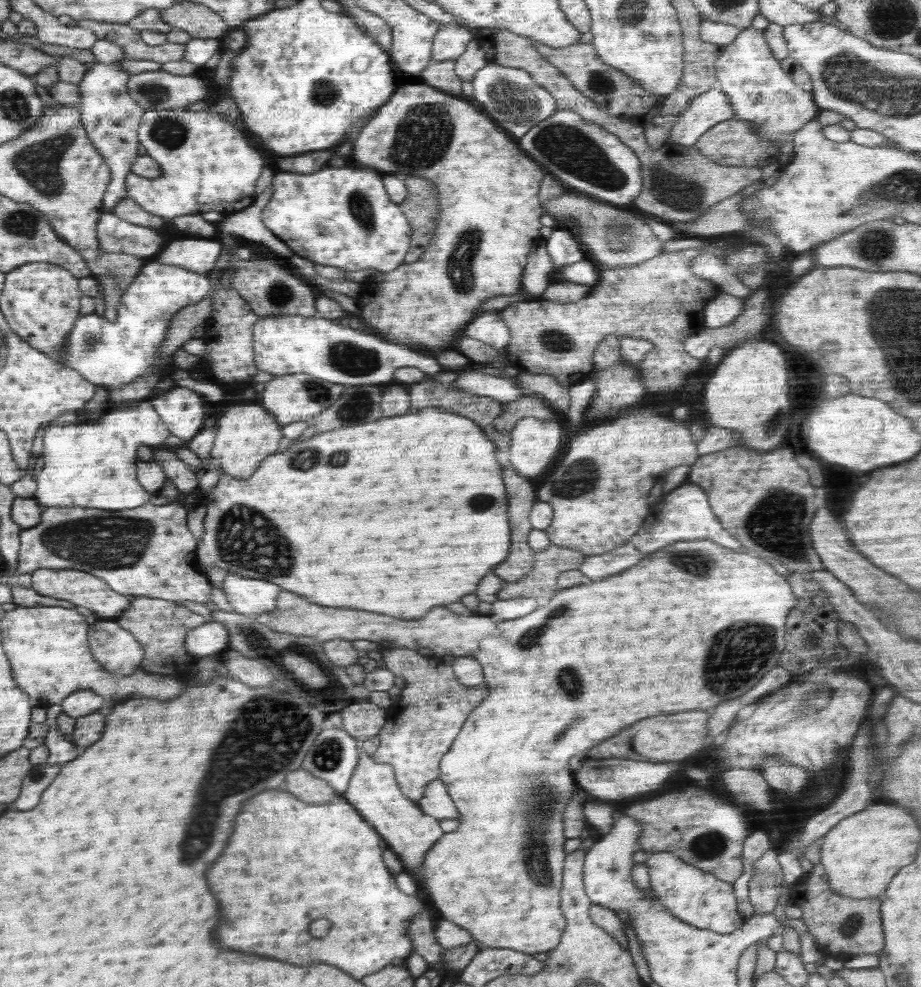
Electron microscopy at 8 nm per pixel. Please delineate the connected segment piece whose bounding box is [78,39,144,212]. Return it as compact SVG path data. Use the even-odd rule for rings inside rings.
M97 39L91 51L100 67L96 74L85 76L78 84L80 92L80 106L82 122L84 123L86 134L97 148L98 152L104 156L108 166L110 166L110 184L104 196L104 211L110 211L123 199L129 199L125 179L131 172L132 162L138 157L137 130L141 123L144 109L128 96L126 88L127 80L124 76L118 76L118 62L126 59L124 51L107 39Z

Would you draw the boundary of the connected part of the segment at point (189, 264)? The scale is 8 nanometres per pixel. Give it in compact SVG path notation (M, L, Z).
M186 237L163 246L157 255L157 262L208 275L216 266L220 254L221 243L218 239Z

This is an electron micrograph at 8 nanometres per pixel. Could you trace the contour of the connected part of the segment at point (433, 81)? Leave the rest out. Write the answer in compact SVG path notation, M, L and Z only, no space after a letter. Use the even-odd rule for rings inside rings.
M444 60L442 62L430 62L429 65L418 75L418 78L434 86L444 93L461 96L461 80L455 72L455 61Z

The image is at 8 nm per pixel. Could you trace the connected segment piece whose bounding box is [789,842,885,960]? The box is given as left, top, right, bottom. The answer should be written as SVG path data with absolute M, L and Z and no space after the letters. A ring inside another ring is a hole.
M816 842L806 846L802 856L811 861L813 870L806 872L792 884L794 887L791 888L789 904L800 906L803 912L800 920L829 957L844 960L863 954L878 955L885 945L878 898L854 900L834 894L830 890L828 876L819 860L820 847Z

